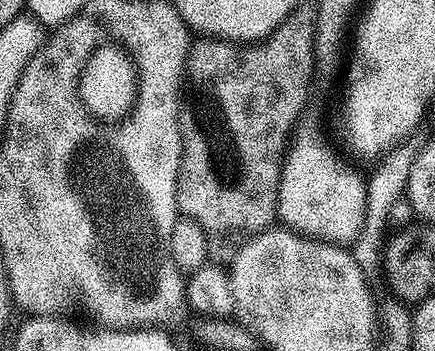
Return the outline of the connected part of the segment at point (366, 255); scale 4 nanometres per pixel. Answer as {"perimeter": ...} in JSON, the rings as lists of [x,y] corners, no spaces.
{"perimeter":[[[412,140],[396,142],[389,149],[392,151],[373,168],[372,175],[370,173],[367,175],[366,220],[362,224],[362,232],[350,246],[354,260],[358,260],[358,264],[366,272],[379,271],[381,269],[386,235],[390,230],[388,224],[390,211],[394,208],[394,204],[398,204],[405,197],[408,181],[410,180],[410,168],[416,159],[417,149],[417,143],[412,143]]]}

